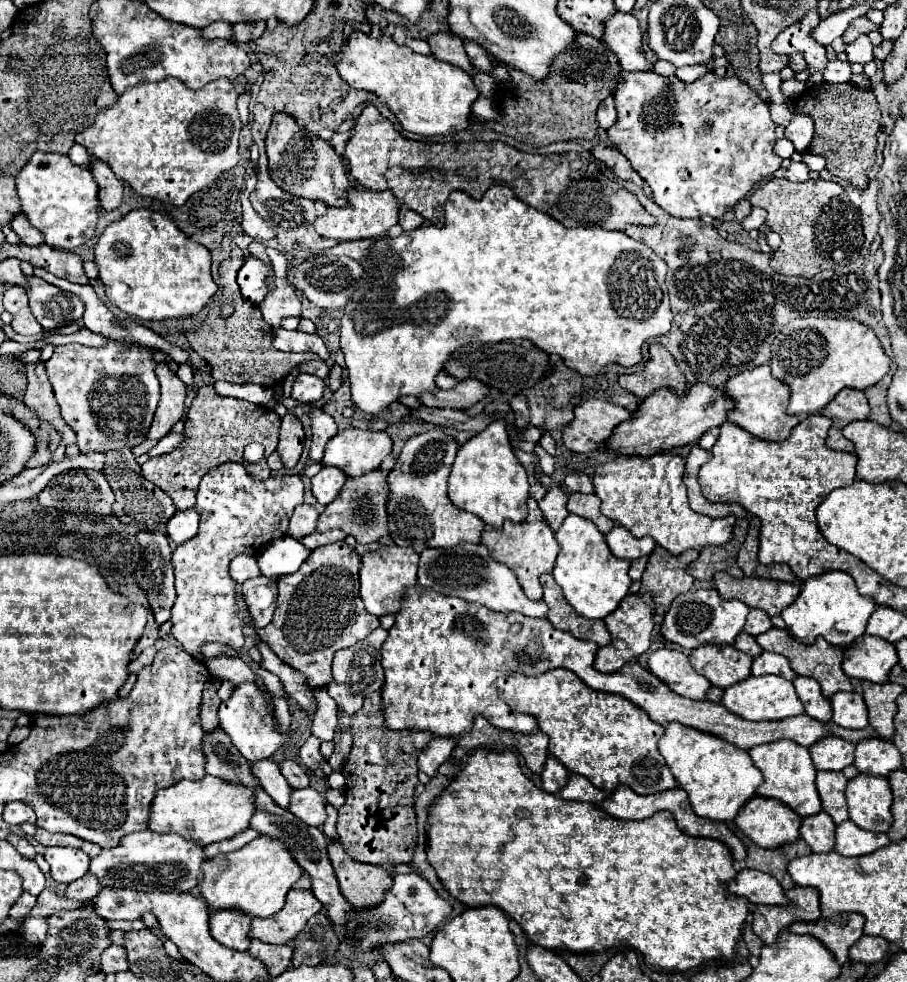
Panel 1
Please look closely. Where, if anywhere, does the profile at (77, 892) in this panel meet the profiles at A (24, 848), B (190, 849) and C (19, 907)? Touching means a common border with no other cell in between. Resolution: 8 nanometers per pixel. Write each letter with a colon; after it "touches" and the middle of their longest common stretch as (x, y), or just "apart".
A: apart
B: touches (96, 877)
C: apart

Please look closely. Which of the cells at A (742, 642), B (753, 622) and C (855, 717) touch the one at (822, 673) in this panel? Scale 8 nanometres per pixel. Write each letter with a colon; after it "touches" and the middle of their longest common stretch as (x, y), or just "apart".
A: touches (758, 644)
B: touches (764, 631)
C: touches (841, 691)

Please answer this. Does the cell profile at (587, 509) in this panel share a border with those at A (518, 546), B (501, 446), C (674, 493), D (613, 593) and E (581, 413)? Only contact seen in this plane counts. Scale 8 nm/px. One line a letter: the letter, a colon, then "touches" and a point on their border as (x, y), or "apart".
A: apart
B: apart
C: touches (601, 511)
D: touches (590, 521)
E: apart

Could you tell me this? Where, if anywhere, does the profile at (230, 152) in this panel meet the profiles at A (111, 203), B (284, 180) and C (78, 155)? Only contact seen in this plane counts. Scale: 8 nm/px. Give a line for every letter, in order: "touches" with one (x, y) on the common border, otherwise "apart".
A: touches (109, 167)
B: apart
C: touches (84, 147)

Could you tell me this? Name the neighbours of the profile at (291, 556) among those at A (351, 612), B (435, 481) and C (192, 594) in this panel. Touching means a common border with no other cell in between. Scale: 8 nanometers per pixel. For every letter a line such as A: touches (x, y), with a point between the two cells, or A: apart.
A: touches (297, 569)
B: apart
C: touches (270, 543)

